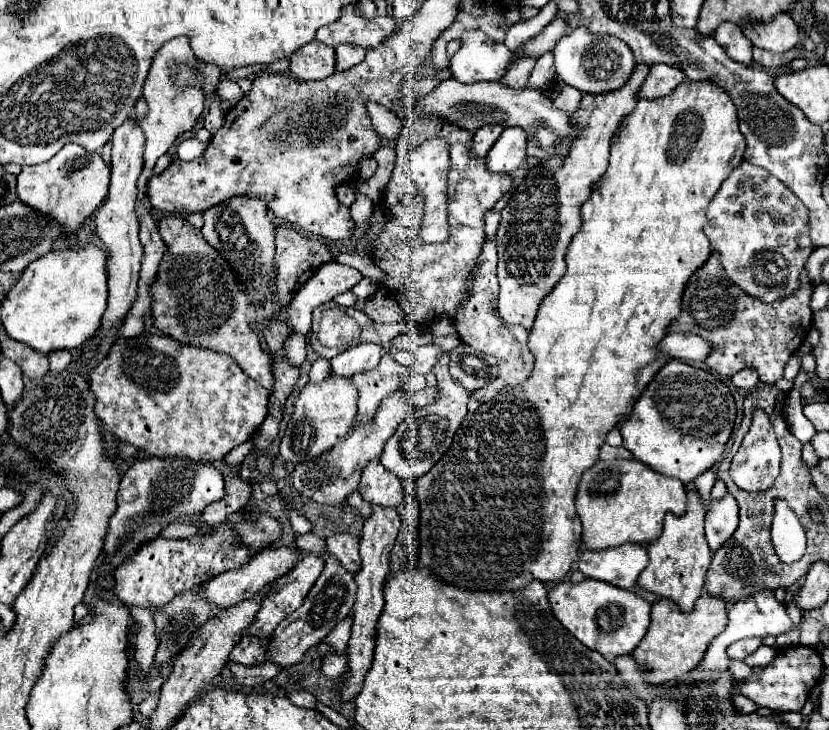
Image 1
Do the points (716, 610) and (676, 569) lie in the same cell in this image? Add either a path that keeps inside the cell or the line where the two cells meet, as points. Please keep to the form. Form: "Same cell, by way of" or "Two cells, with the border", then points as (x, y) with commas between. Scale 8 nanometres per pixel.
Two cells, with the border (661, 598), (671, 599), (679, 605), (679, 608), (681, 608), (682, 611), (690, 612), (694, 608), (696, 601), (703, 595), (704, 591)

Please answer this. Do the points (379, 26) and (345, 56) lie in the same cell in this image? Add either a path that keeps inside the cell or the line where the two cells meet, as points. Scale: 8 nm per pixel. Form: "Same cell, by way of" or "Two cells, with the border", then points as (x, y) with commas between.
Two cells, with the border (335, 48), (338, 48), (340, 45), (343, 44), (350, 44), (362, 47), (362, 49), (365, 49), (367, 52)

